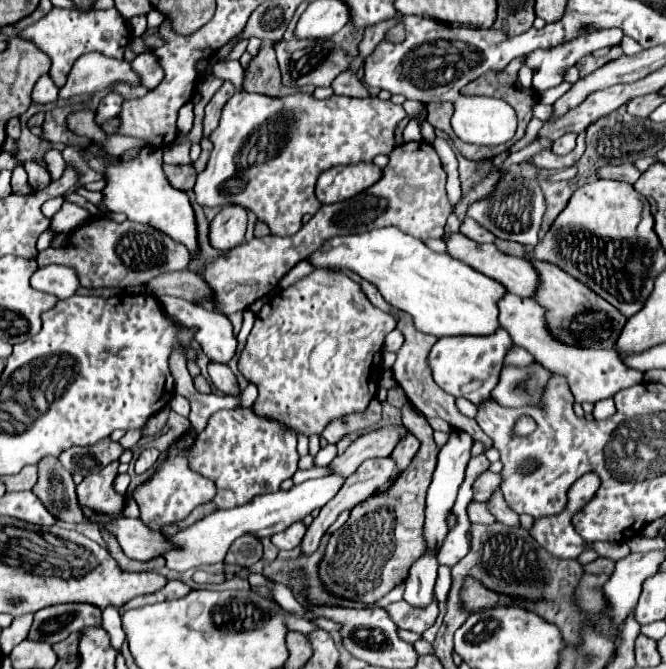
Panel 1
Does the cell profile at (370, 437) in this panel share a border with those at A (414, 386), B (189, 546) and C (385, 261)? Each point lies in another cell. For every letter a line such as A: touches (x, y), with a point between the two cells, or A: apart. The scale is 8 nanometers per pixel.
A: apart
B: touches (337, 475)
C: apart

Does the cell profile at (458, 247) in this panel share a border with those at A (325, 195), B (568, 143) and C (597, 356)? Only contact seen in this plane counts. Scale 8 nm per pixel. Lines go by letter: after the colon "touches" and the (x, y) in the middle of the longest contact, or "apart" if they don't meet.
A: apart
B: apart
C: touches (520, 296)

